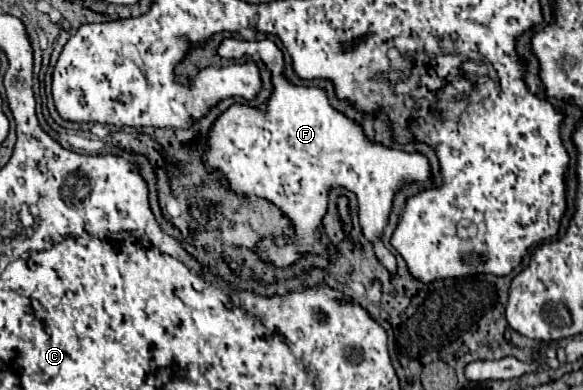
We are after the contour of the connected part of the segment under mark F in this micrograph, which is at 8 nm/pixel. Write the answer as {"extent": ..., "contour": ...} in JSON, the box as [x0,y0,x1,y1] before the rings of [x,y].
{"extent":[188,38,432,276],"contour":[[[224,38],[220,42],[216,54],[220,58],[228,58],[228,60],[242,58],[242,56],[258,56],[272,74],[272,92],[260,108],[254,108],[248,104],[232,104],[226,112],[222,112],[216,118],[216,122],[206,132],[198,134],[198,142],[196,142],[196,138],[192,142],[188,142],[188,146],[202,150],[202,162],[208,172],[222,172],[222,182],[226,186],[230,186],[230,190],[234,190],[238,196],[266,198],[270,204],[274,204],[282,212],[284,218],[288,218],[292,222],[292,230],[294,230],[292,240],[278,242],[276,238],[266,236],[266,238],[260,238],[252,246],[252,250],[258,254],[258,258],[262,262],[274,264],[276,268],[288,268],[296,260],[300,260],[300,256],[304,256],[304,254],[330,254],[330,252],[334,252],[334,244],[328,240],[322,240],[318,236],[318,232],[322,230],[322,218],[328,212],[330,190],[344,188],[348,192],[354,192],[358,198],[358,222],[360,222],[364,238],[372,244],[378,262],[390,272],[390,276],[396,276],[396,270],[398,270],[396,258],[382,244],[380,236],[382,236],[384,226],[388,224],[394,194],[402,186],[412,184],[412,182],[432,182],[428,158],[420,152],[402,152],[402,150],[386,148],[380,142],[374,144],[364,134],[364,130],[358,122],[350,120],[348,116],[340,114],[338,110],[334,110],[330,106],[324,88],[290,84],[284,78],[282,50],[268,38],[266,40],[252,40],[252,42],[238,40],[238,38]]]}

